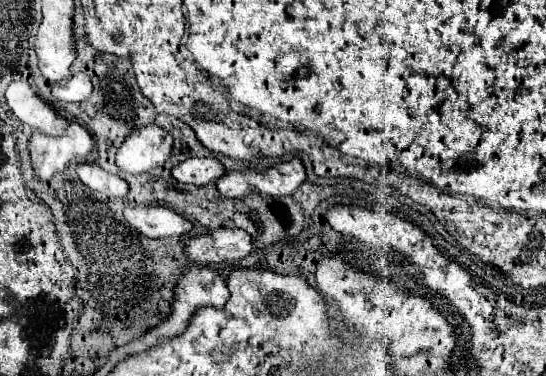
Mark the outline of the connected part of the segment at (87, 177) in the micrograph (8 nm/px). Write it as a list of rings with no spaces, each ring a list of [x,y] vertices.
[[[82,162],[82,164],[78,164],[76,166],[76,174],[88,188],[94,188],[94,190],[106,194],[106,196],[124,198],[128,194],[128,182],[124,178],[116,176],[116,174],[106,172],[96,162]]]

